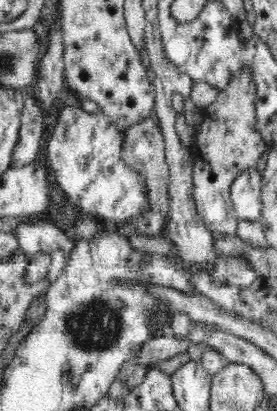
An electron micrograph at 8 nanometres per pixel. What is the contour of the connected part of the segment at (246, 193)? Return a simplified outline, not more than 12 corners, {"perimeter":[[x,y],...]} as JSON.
{"perimeter":[[249,166],[230,184],[239,218],[258,221],[261,174]]}

